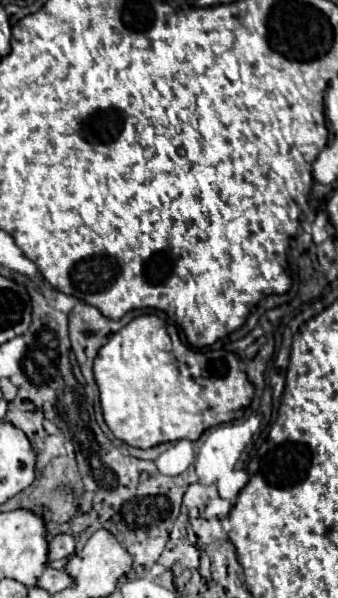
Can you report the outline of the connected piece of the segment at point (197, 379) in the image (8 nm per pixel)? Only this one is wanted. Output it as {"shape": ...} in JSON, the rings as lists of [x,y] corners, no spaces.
{"shape":[[[155,314],[137,316],[125,328],[121,328],[99,350],[93,364],[93,372],[99,386],[99,400],[105,424],[109,426],[115,438],[133,448],[151,448],[181,438],[197,440],[211,426],[243,418],[245,408],[253,400],[253,386],[247,380],[247,374],[239,368],[239,360],[233,352],[191,352],[181,342],[177,328]]]}

